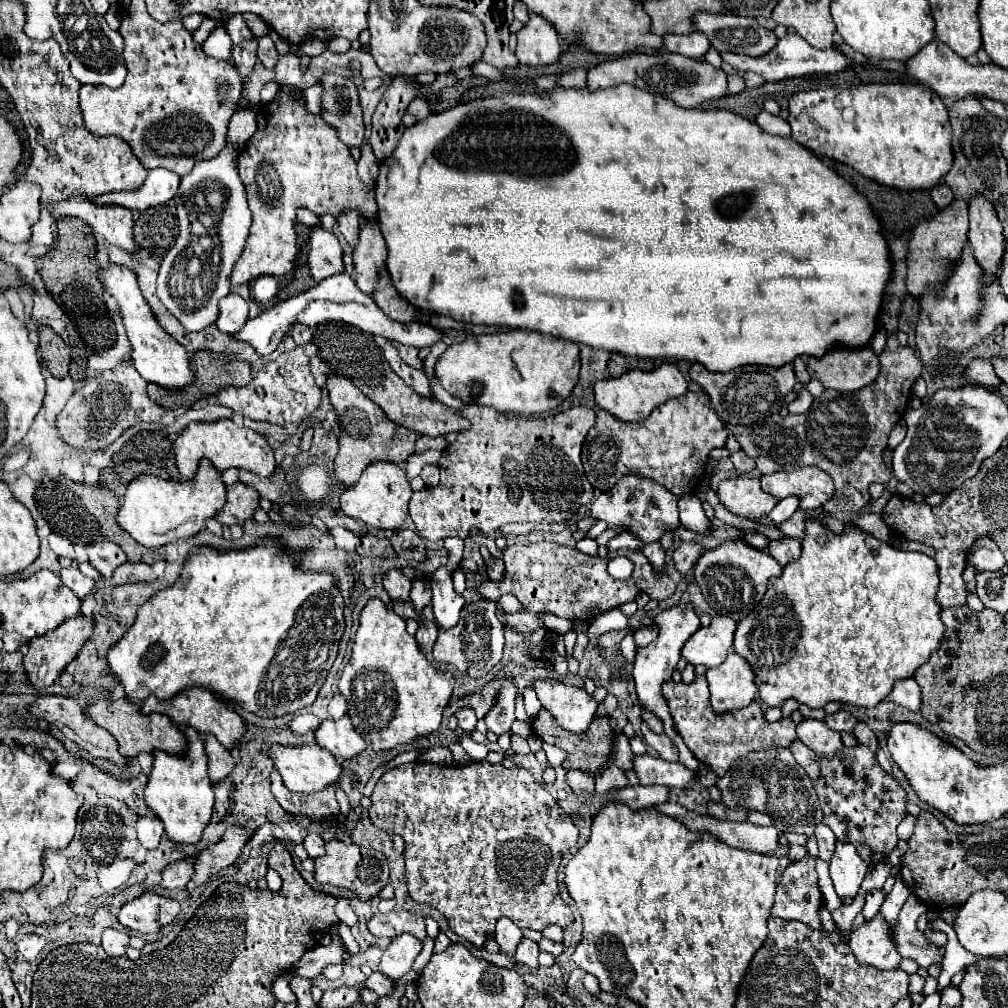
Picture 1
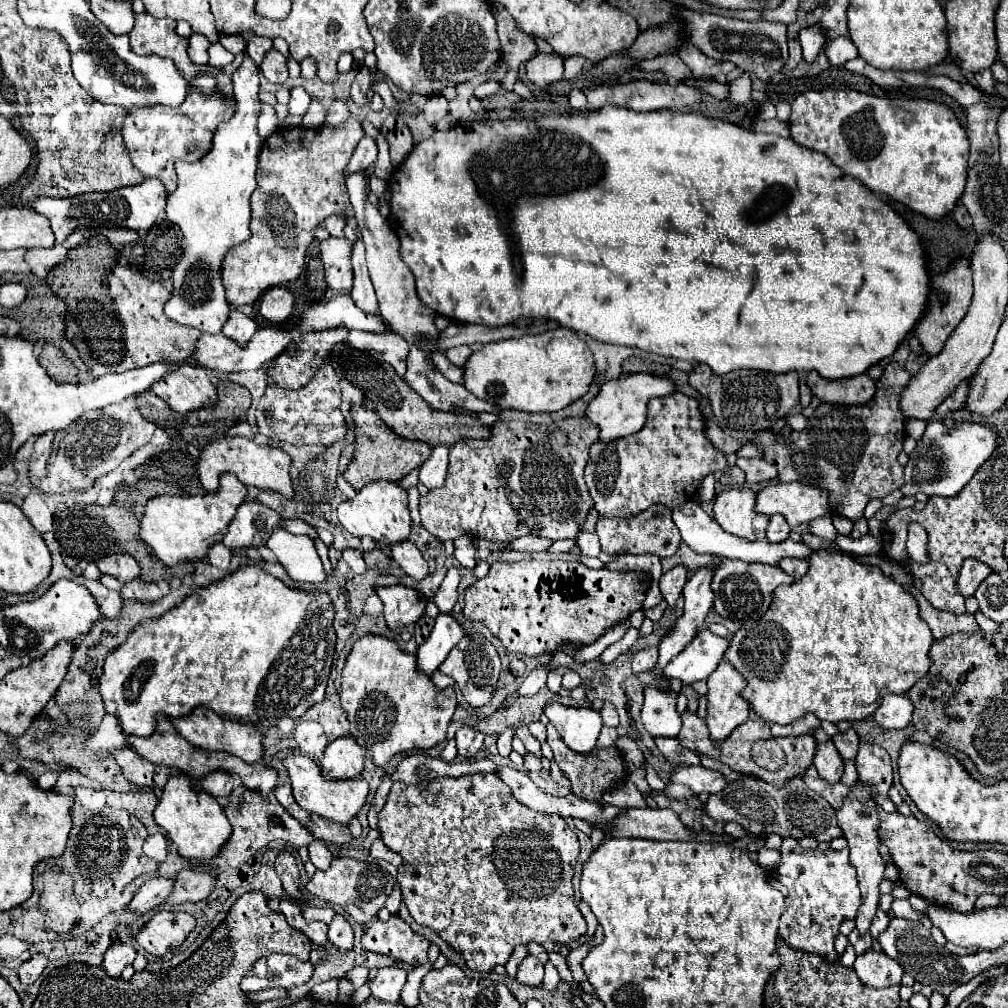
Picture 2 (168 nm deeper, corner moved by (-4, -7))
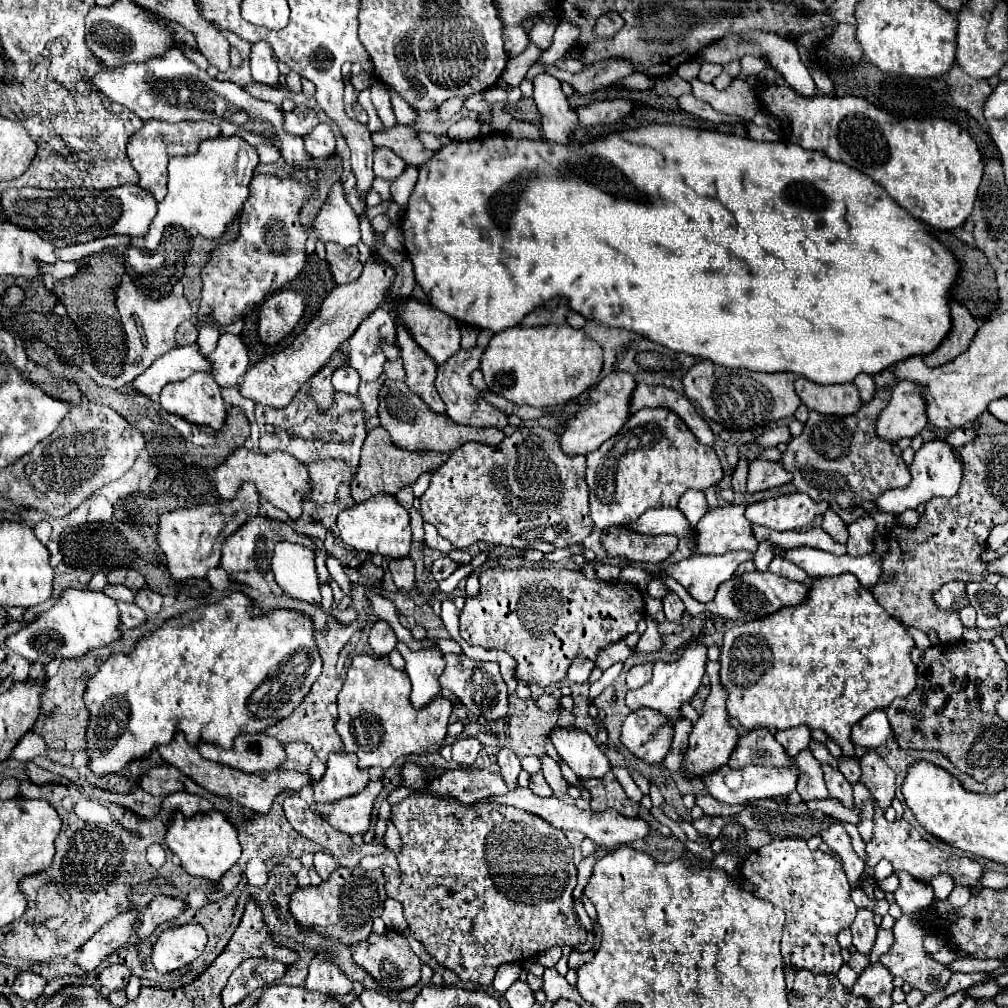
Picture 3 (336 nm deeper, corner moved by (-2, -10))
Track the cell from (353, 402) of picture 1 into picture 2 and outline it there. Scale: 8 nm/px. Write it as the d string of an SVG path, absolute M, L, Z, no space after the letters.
M352 406L350 410L352 418L354 418L354 460L348 464L344 478L352 484L354 490L360 490L362 486L366 486L368 482L374 480L402 480L410 470L418 468L424 464L424 460L430 456L432 446L426 442L414 442L414 440L406 440L402 436L398 436L394 430L390 430L382 418L378 416L378 412L362 408L362 406Z

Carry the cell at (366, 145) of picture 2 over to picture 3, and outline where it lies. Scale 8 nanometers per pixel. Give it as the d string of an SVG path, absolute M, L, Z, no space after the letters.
M376 147L374 151L374 175L386 181L396 179L402 175L406 163L388 147Z

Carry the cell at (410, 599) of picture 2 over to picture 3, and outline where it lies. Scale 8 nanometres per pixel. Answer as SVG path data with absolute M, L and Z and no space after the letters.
M380 621L380 623L372 625L370 635L368 635L368 643L370 643L376 657L386 657L396 647L396 635L388 623Z

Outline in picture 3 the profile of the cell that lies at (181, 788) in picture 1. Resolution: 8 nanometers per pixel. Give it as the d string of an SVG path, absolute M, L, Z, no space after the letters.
M208 811L184 819L184 815L172 815L170 827L166 833L166 845L182 861L182 867L194 875L208 881L218 881L240 857L240 843L236 827L218 811Z

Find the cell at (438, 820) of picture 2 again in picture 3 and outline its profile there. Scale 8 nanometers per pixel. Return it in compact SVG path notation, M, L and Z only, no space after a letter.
M410 795L392 807L390 821L402 837L398 871L384 869L386 893L404 907L410 935L424 945L438 965L450 969L462 983L490 985L498 965L526 959L550 949L586 941L586 929L578 923L572 891L576 867L566 835L548 821L496 803L476 807L446 801L432 795Z

